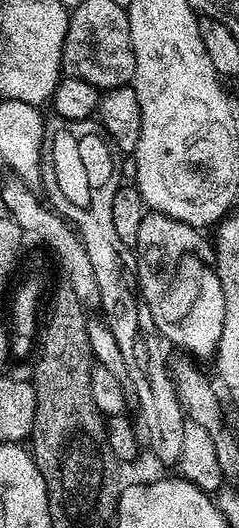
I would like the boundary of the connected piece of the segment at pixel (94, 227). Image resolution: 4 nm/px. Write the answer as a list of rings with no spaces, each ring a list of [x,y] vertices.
[[[96,119],[66,120],[58,123],[58,128],[52,129],[47,140],[47,168],[53,171],[53,184],[57,193],[53,196],[52,207],[69,221],[70,225],[80,236],[83,246],[87,250],[87,258],[91,258],[91,267],[95,269],[95,282],[99,282],[100,315],[111,334],[115,336],[116,345],[123,354],[124,365],[127,366],[128,387],[131,396],[137,399],[137,416],[143,440],[149,443],[149,448],[165,464],[176,465],[182,449],[183,428],[186,414],[180,406],[180,400],[174,388],[170,367],[165,366],[165,352],[161,349],[162,337],[157,331],[155,322],[147,310],[145,301],[137,286],[137,254],[130,245],[119,238],[115,231],[115,222],[111,219],[111,201],[115,198],[115,190],[119,186],[118,161],[114,158],[115,152],[111,141],[105,135],[100,123]]]

